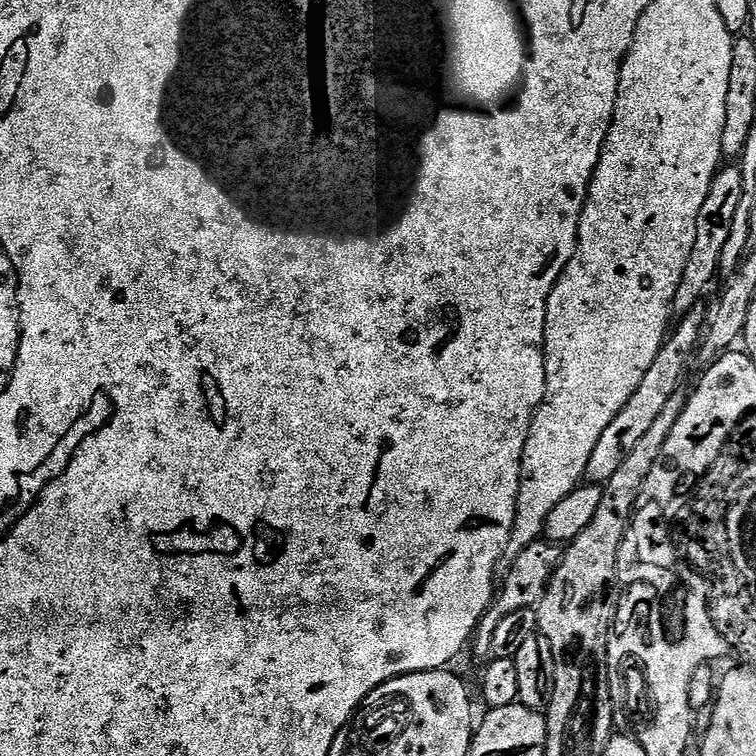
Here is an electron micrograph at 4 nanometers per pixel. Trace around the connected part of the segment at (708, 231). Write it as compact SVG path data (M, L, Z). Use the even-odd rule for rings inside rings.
M721 167L716 177L710 182L710 194L706 194L706 202L702 202L702 210L698 210L698 230L694 230L694 250L690 252L690 262L686 262L686 270L682 272L682 282L678 282L678 294L674 294L672 311L677 317L685 316L692 308L701 303L700 295L715 282L720 272L722 249L730 238L730 226L734 226L734 214L738 210L738 202L742 198L742 174L739 167Z

